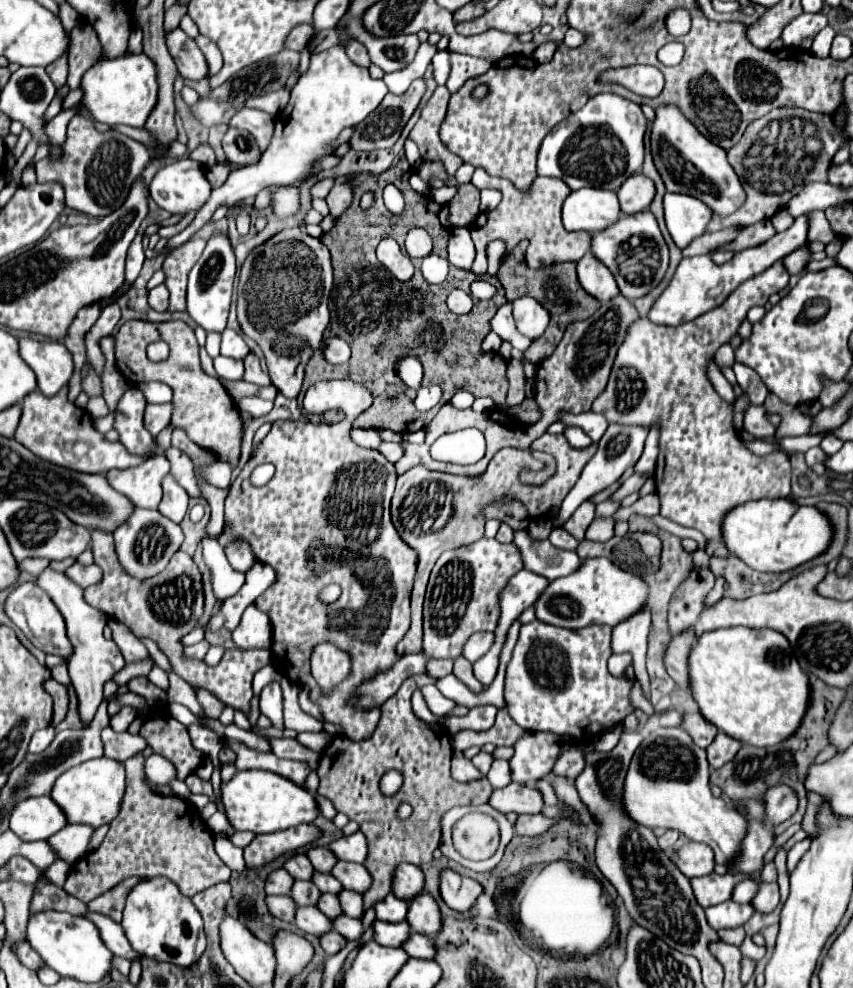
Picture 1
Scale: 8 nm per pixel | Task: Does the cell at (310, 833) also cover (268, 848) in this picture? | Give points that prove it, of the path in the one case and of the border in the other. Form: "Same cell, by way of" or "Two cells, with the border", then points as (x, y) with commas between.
Same cell, by way of (284, 843), (268, 847)

